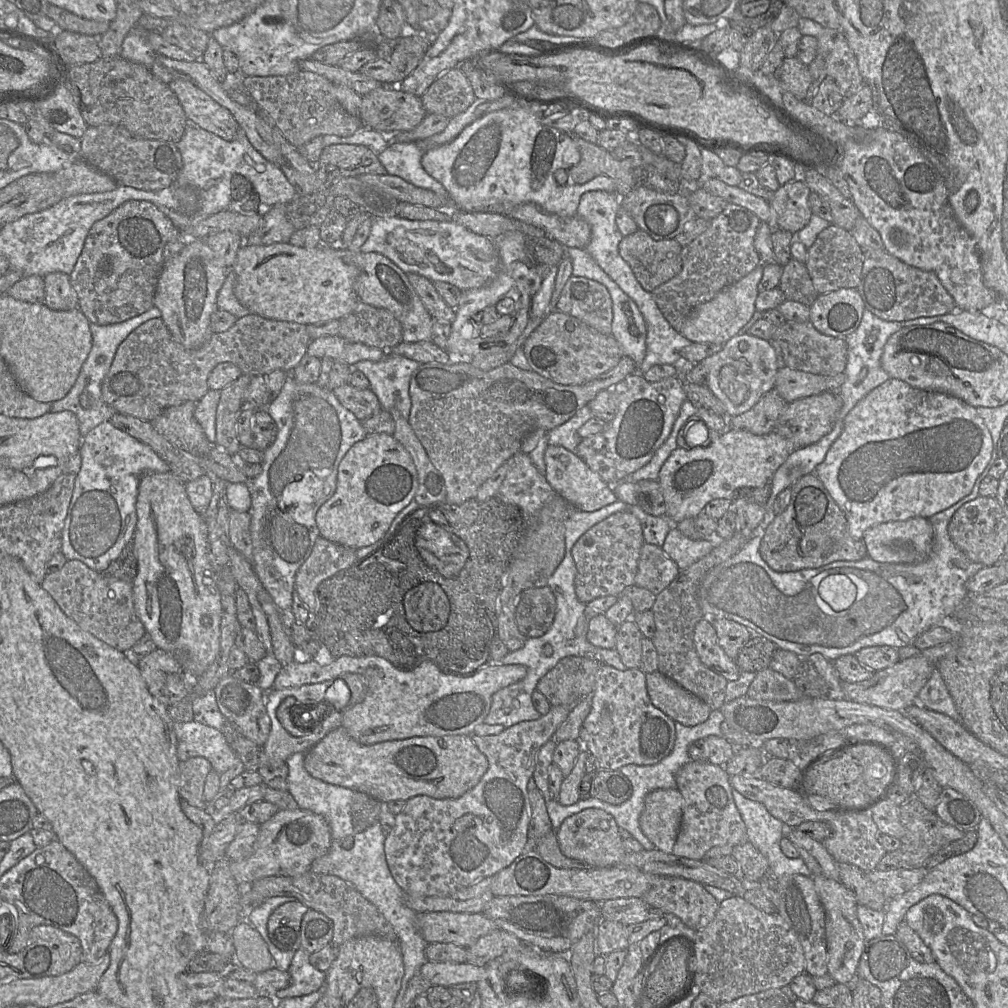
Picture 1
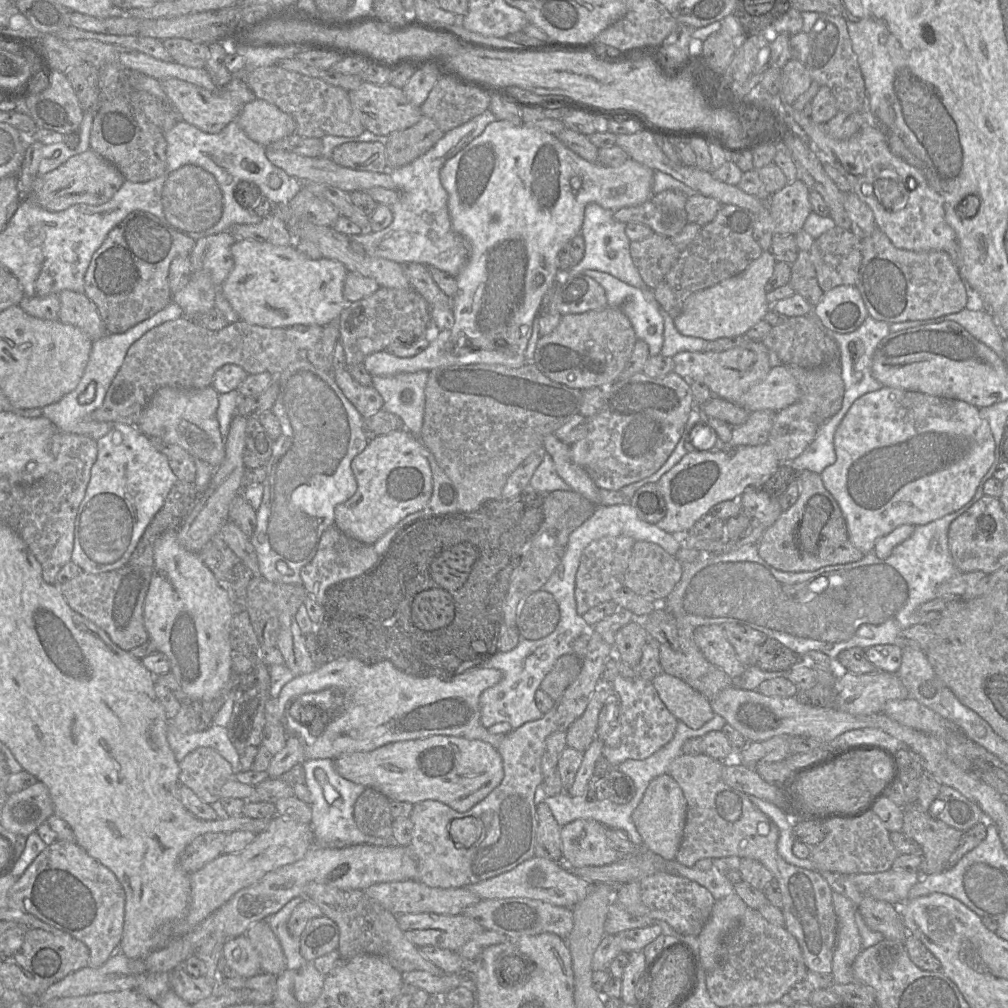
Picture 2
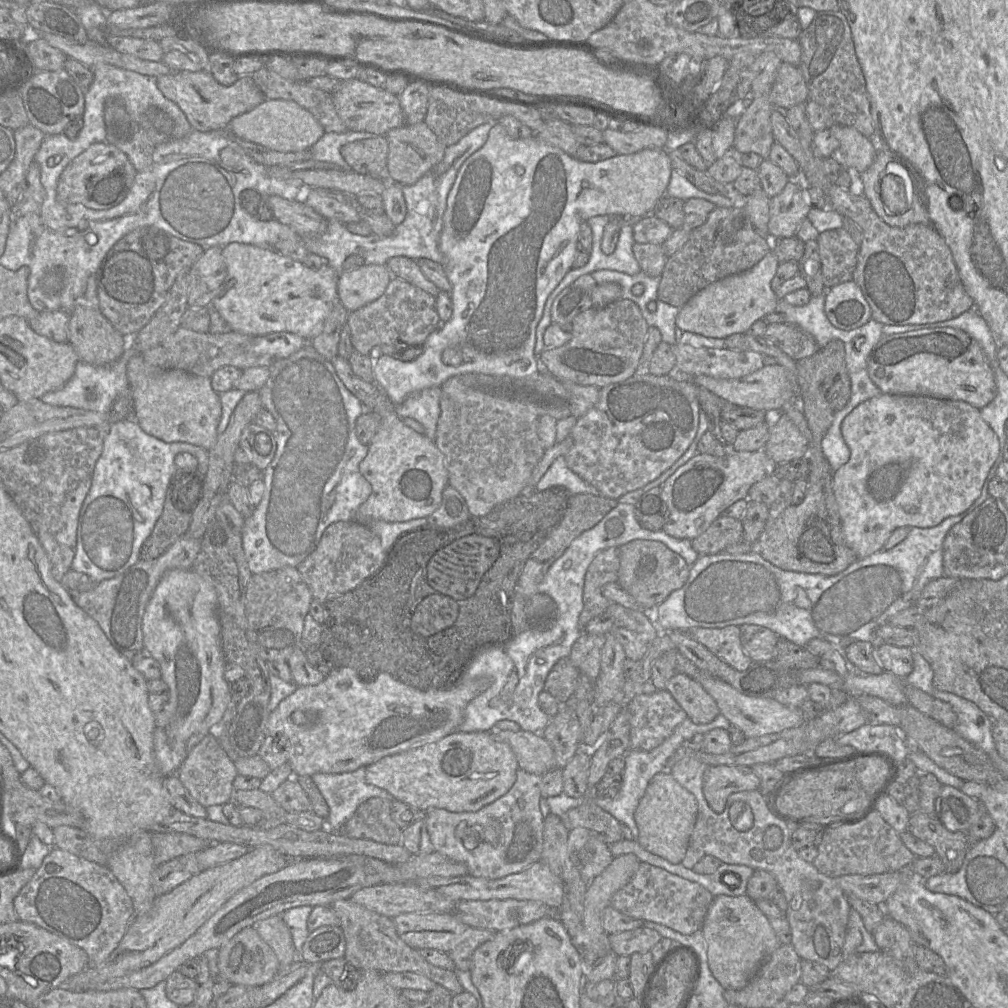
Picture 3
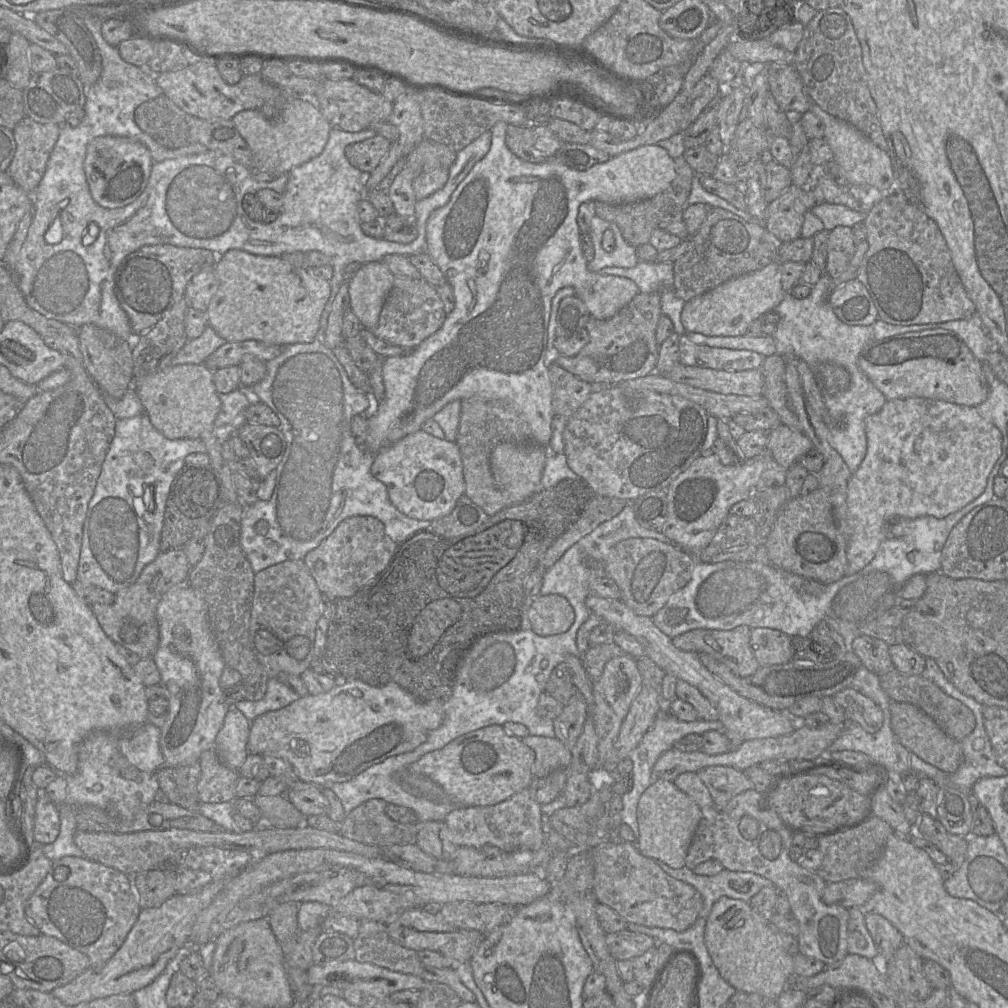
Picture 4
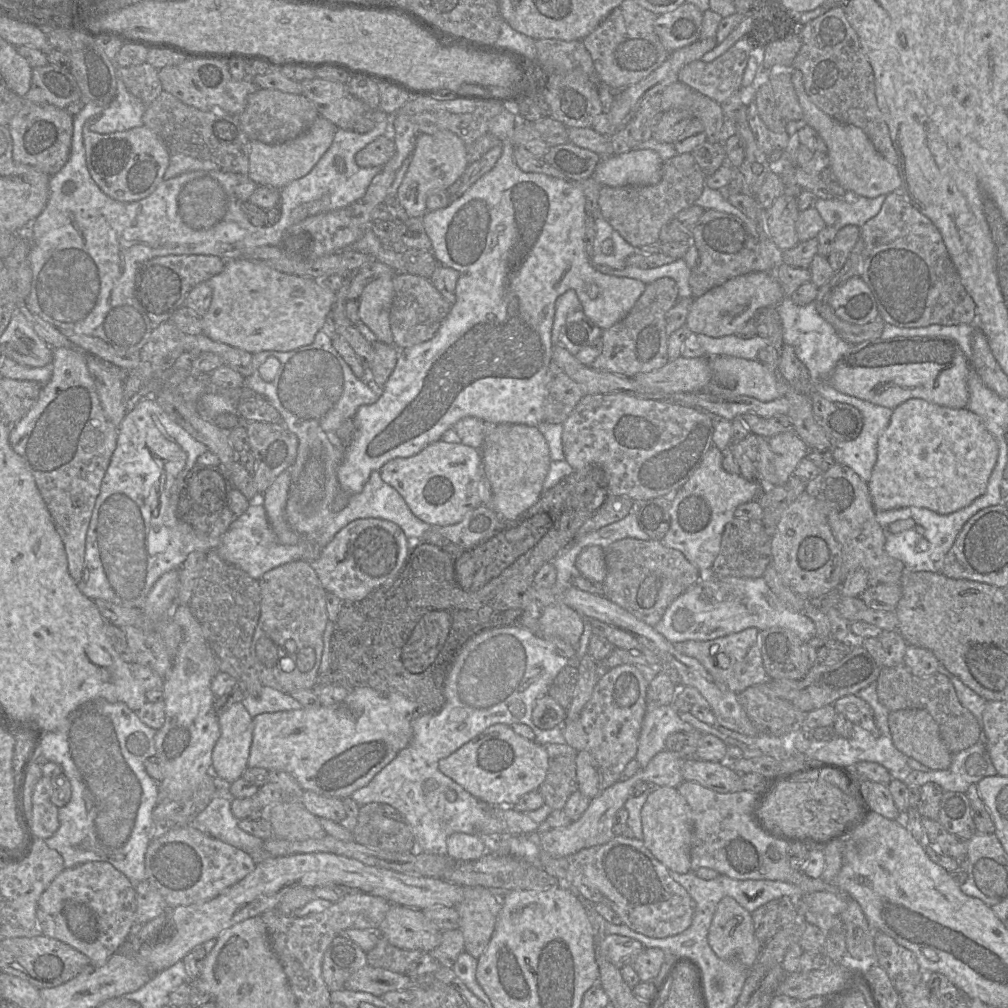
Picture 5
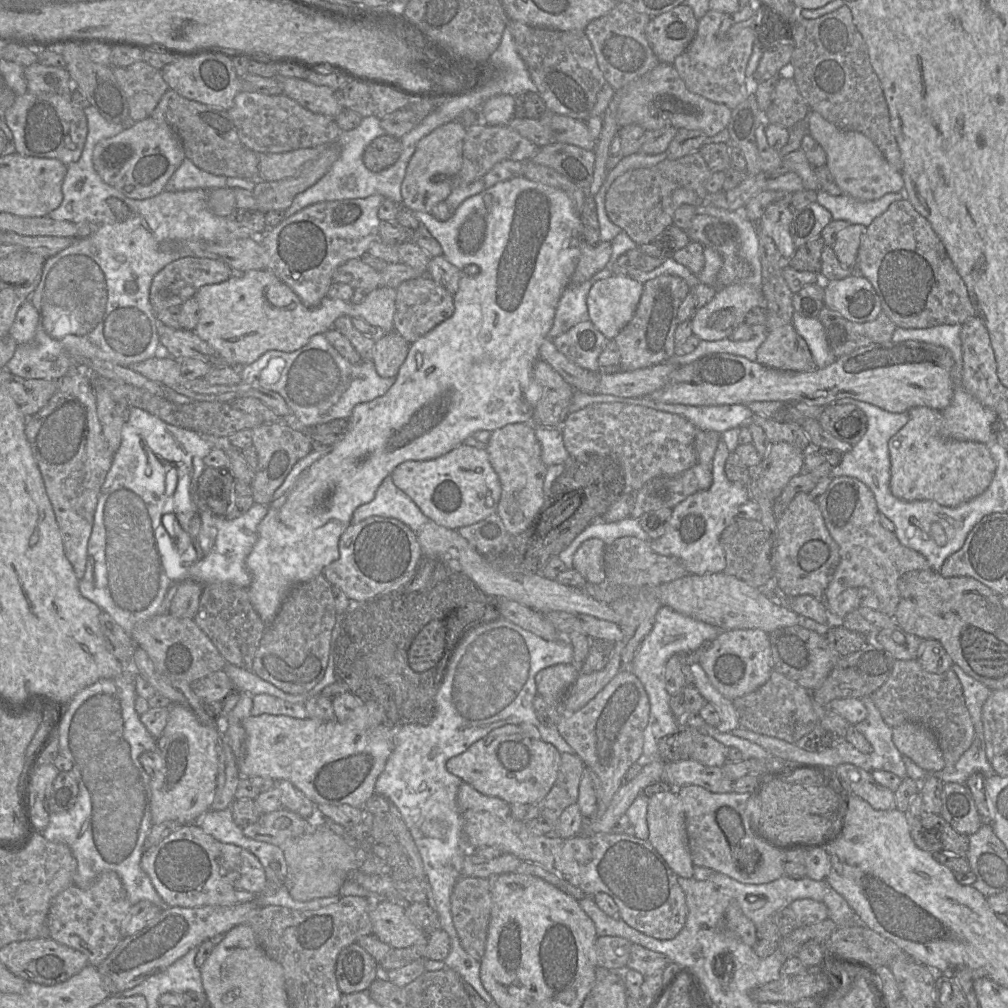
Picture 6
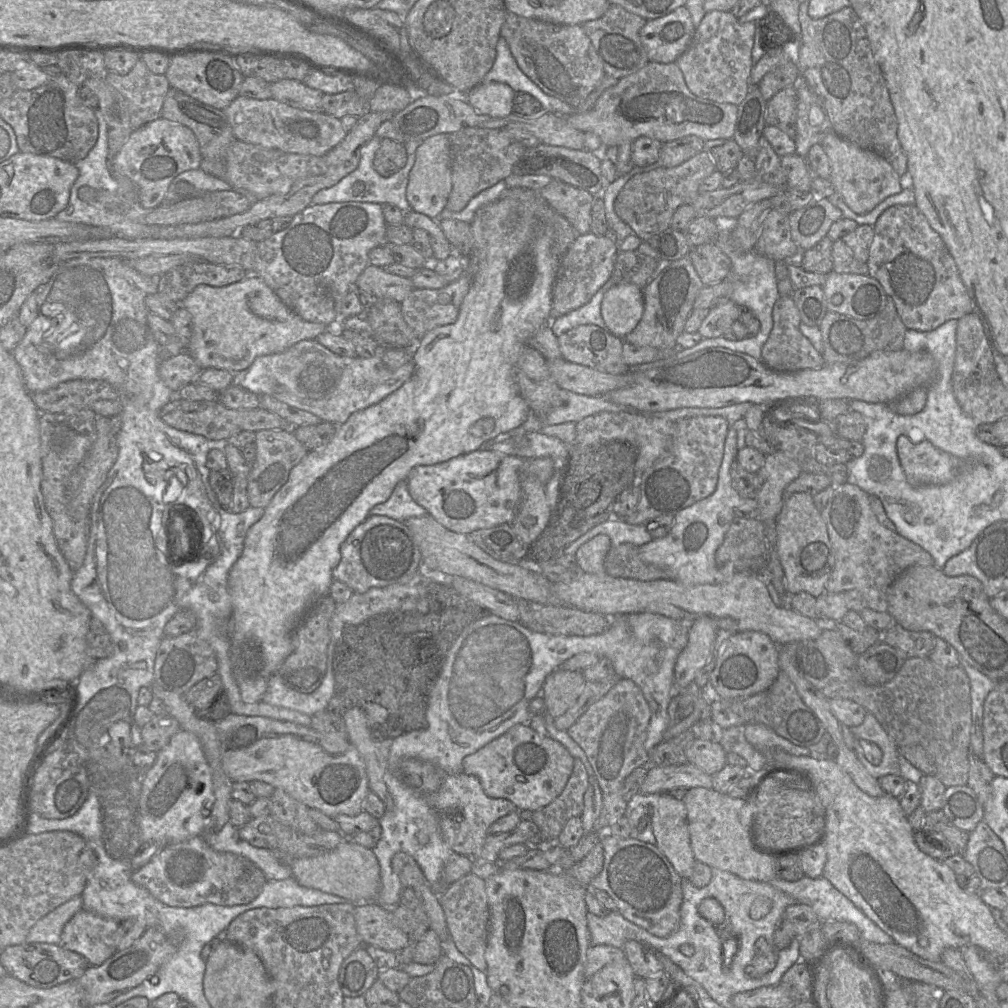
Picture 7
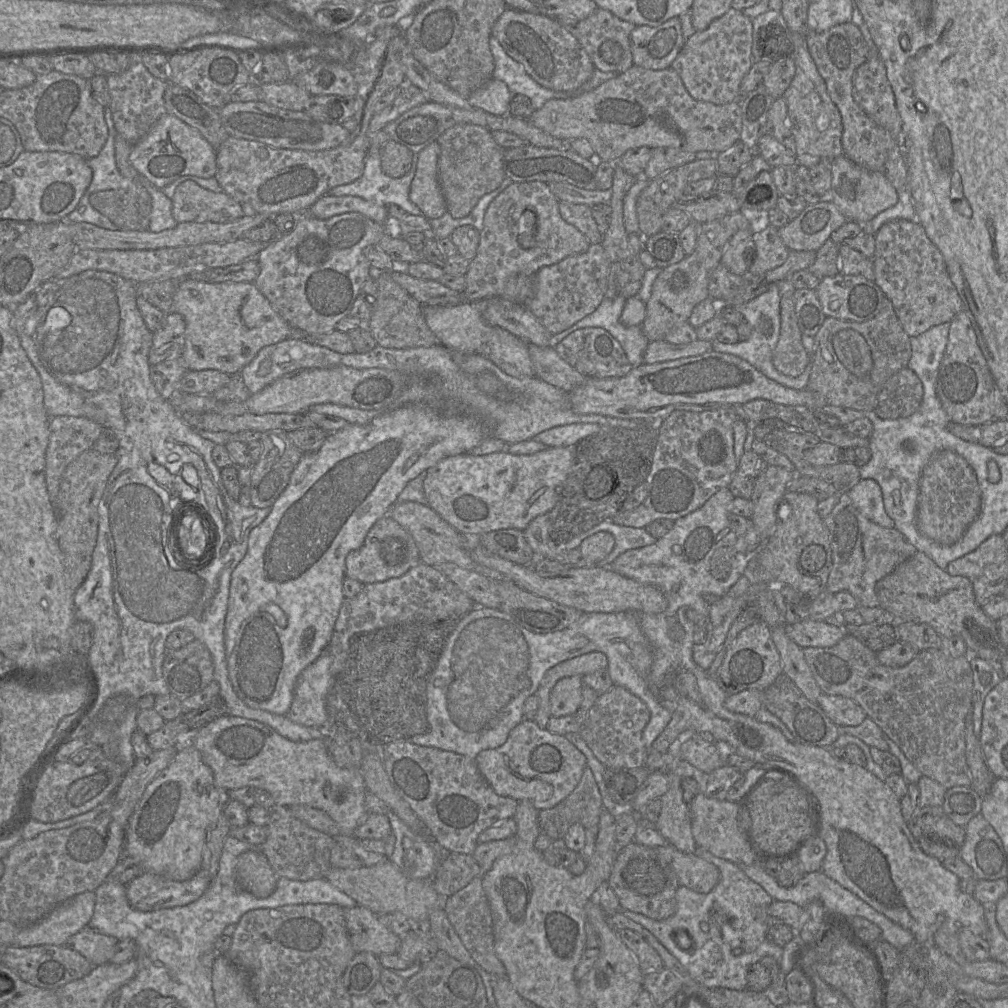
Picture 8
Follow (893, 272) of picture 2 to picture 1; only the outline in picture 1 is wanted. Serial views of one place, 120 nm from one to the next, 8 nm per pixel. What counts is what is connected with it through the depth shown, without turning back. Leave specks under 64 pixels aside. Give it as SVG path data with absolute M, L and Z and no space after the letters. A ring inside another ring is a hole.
M862 249L863 266L857 290L865 308L886 321L902 322L919 317L938 316L958 309L934 272L909 266L883 250Z

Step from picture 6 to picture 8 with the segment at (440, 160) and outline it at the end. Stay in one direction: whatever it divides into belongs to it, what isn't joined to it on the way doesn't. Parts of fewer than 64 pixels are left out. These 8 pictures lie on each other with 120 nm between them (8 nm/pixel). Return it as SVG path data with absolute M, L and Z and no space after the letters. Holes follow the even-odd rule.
M437 141L426 146L418 154L416 174L410 186L409 199L428 220L440 218L446 213L437 173L440 146Z

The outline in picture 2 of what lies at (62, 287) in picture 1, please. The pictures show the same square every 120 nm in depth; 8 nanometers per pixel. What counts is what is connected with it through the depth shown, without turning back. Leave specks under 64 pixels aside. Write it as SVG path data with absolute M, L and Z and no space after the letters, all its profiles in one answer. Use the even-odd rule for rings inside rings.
M63 290L57 294L60 300L58 319L65 324L71 324L96 341L108 334L96 305L84 293Z

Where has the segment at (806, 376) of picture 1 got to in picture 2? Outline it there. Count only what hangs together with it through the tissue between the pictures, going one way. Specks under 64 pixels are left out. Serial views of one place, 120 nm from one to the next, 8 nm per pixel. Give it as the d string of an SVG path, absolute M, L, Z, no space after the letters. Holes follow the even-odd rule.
M786 365L772 367L767 376L749 388L739 399L739 406L749 412L769 410L774 413L799 400L799 386Z

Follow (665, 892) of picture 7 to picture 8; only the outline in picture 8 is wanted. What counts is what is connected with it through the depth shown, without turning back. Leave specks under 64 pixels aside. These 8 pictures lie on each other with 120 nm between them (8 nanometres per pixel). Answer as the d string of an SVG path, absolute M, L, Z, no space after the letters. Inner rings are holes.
M632 841L621 846L616 854L608 884L618 897L620 908L647 916L654 920L664 920L676 912L676 891L679 882L676 873L663 857L659 857L656 849Z

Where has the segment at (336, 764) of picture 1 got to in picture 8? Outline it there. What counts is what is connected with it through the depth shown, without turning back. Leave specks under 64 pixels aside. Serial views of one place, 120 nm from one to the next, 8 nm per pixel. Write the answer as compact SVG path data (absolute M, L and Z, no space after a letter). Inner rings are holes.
M524 719L509 734L507 741L498 748L483 750L475 758L476 765L492 789L503 797L518 802L529 801L537 810L556 806L576 788L587 766L585 755L565 736L540 728L535 721Z

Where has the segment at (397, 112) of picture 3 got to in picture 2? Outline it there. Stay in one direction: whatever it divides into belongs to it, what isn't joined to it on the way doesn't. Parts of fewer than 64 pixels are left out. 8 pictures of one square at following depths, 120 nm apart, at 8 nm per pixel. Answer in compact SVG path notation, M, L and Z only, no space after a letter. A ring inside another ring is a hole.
M363 81L358 88L348 92L365 129L378 136L388 137L393 132L403 131L415 125L423 116L421 109L408 101L403 90L393 85L380 86Z

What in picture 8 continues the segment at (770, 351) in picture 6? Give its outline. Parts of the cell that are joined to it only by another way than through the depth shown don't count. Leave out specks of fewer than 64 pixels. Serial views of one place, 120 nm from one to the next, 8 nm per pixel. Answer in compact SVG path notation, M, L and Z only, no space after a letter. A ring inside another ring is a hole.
M781 297L780 316L780 336L772 354L772 363L780 373L796 377L803 373L811 361L811 354L802 343L793 297Z

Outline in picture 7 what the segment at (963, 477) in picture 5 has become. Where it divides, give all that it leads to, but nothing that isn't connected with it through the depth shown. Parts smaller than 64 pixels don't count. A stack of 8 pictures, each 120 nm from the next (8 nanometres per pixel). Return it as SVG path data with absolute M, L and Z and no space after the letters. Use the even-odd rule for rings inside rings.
M900 435L897 455L908 483L912 486L943 485L956 476L957 459L928 440L913 442Z

